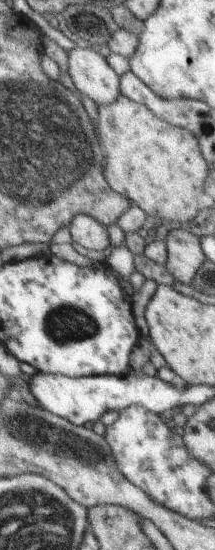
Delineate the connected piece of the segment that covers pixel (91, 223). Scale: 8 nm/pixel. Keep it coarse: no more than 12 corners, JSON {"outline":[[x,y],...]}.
{"outline":[[77,214],[69,227],[73,242],[103,251],[110,245],[106,226]]}

